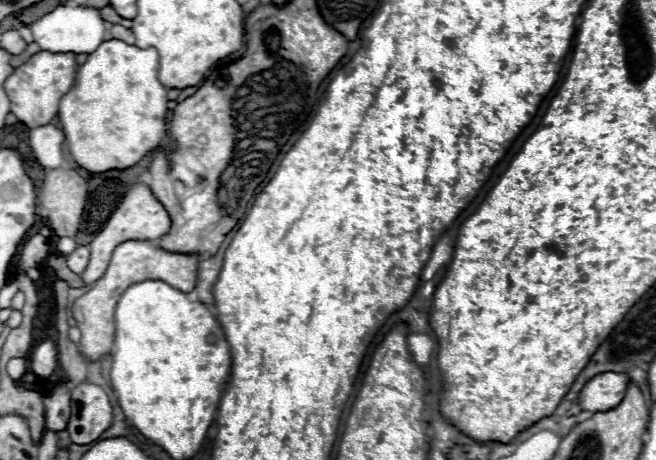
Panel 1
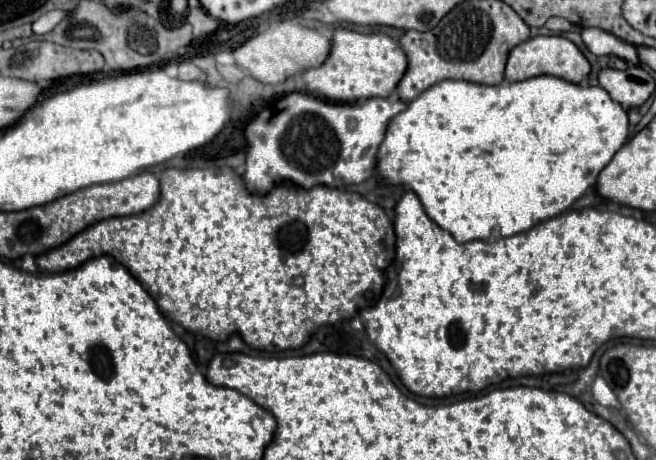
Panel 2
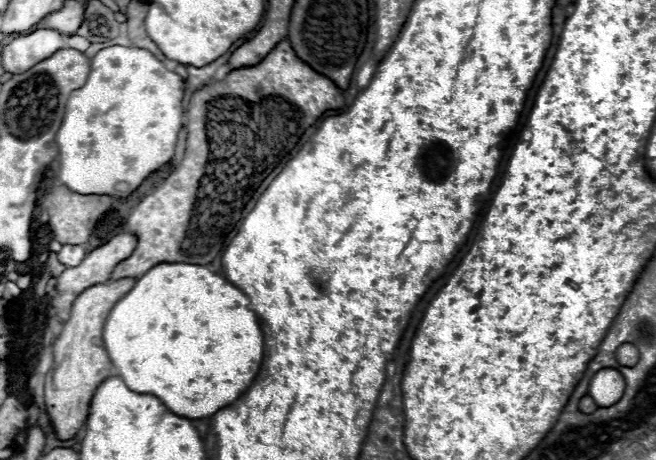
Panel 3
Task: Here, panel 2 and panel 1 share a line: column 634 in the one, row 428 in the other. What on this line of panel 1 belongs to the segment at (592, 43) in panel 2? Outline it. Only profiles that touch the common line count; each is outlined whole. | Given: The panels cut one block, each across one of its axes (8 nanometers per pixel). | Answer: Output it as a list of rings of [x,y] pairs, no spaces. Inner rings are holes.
[[[56,388],[52,396],[44,398],[44,416],[48,430],[64,430],[70,418],[70,390]]]

